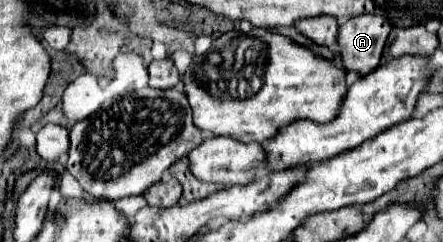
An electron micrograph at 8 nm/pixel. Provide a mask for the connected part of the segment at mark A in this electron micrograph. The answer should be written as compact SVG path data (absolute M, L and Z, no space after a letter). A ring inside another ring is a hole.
M355 16L339 26L339 56L347 72L365 76L381 64L381 54L391 32L389 20L383 16Z

